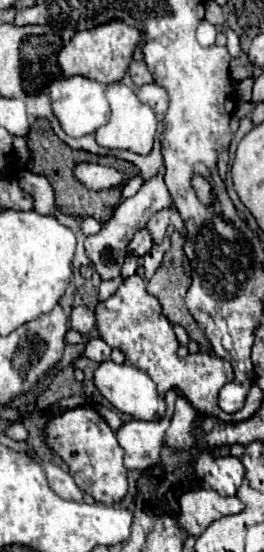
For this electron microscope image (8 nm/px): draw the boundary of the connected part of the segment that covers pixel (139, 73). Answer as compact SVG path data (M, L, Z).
M131 62L131 66L129 66L129 74L131 74L131 78L133 78L133 82L135 82L137 88L153 82L153 76L151 76L149 68L145 66L145 62Z

